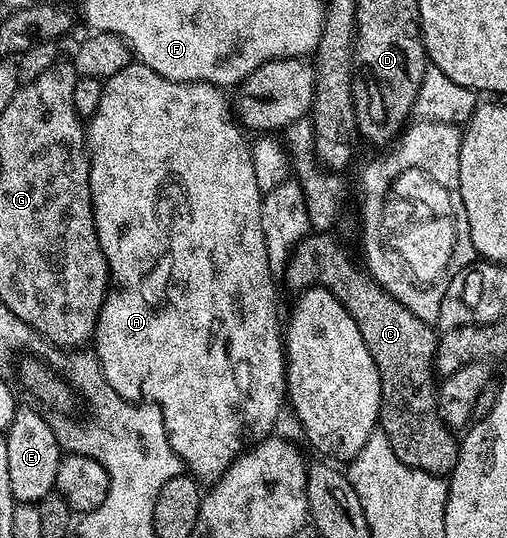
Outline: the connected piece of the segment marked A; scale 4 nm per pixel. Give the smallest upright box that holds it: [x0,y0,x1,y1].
[84,60,288,484]

